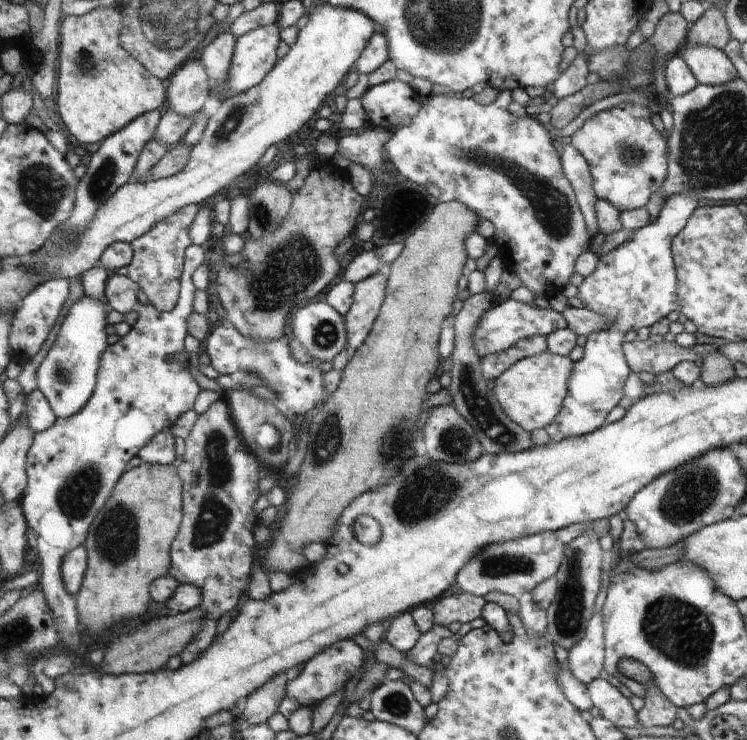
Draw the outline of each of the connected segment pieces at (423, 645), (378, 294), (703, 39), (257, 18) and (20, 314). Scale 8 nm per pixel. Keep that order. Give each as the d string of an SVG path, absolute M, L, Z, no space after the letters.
M436 623L435 626L430 631L427 631L425 634L421 634L420 639L416 642L416 645L408 653L406 653L405 656L410 661L413 661L413 664L422 667L429 666L432 663L434 663L436 659L439 658L437 653L437 647L438 644L440 643L440 640L443 640L444 638L453 635L457 638L457 641L460 640L461 637L456 636L456 634L453 634L448 627Z
M380 272L355 284L354 304L343 316L347 335L346 348L350 353L358 350L366 341L366 336L370 334L382 309L386 294L386 272Z
M709 4L703 16L688 28L686 45L707 45L722 49L730 42L730 38L730 26L727 25L723 6Z
M279 2L263 3L251 12L243 12L238 16L232 25L228 28L229 32L236 40L247 34L250 30L269 26L273 23L277 24L279 18L280 5Z
M59 277L56 279L46 280L39 285L22 303L15 314L14 331L11 333L11 344L14 346L18 358L24 362L29 362L42 350L44 341L52 327L56 324L60 310L69 294L69 280Z

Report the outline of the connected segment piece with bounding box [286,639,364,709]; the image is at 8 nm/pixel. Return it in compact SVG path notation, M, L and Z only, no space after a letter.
M351 639L333 643L326 650L314 656L310 662L306 662L300 676L289 682L286 695L296 699L299 705L314 709L322 700L328 698L348 679L352 678L364 660L364 653L361 649Z

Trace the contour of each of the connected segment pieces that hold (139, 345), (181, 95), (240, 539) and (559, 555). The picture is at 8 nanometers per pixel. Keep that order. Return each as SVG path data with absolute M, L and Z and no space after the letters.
M191 244L186 251L186 263L183 265L183 275L182 275L182 290L179 292L179 301L176 304L176 308L171 312L162 313L158 309L154 309L151 305L144 306L141 302L137 304L136 311L138 312L138 322L132 326L132 330L126 334L126 336L121 337L116 344L112 346L107 346L100 358L100 367L96 376L96 387L90 396L88 402L86 402L85 408L80 410L78 414L72 416L68 419L56 419L53 426L50 426L47 430L44 430L42 433L38 433L35 436L35 442L33 443L32 449L29 451L28 458L28 473L29 473L29 488L27 494L23 498L22 508L25 513L28 525L30 530L33 531L38 536L38 545L36 550L38 551L39 557L41 558L41 563L43 565L43 574L42 582L37 586L44 592L44 597L46 597L46 602L51 608L51 616L55 618L55 624L59 628L59 648L62 652L72 652L75 654L78 651L78 646L80 646L80 638L78 638L78 630L76 630L76 614L78 610L76 608L76 600L74 596L68 592L66 584L62 578L62 564L65 556L68 552L75 550L81 545L85 545L87 541L88 534L91 529L91 525L95 521L95 517L99 515L102 509L107 505L107 501L111 499L112 492L115 489L115 485L119 483L119 480L124 476L125 472L128 470L127 464L129 464L132 458L136 457L140 450L146 446L146 444L151 443L154 436L164 430L164 428L172 428L174 422L178 420L178 416L186 410L193 410L194 400L196 396L200 394L200 386L196 381L196 378L187 370L185 366L179 361L179 355L185 350L184 348L184 338L186 338L186 318L192 316L192 298L194 298L194 284L192 284L192 274L194 270L204 262L204 250L199 245Z
M193 58L169 79L168 104L170 111L182 117L192 117L202 111L210 98L210 86L202 61Z
M222 396L214 402L206 412L198 415L198 420L188 438L185 439L186 452L182 456L182 464L179 474L183 482L183 519L179 529L178 538L171 545L171 569L169 576L175 578L181 584L192 584L200 588L203 593L203 604L200 606L207 612L207 620L199 635L188 644L180 653L182 664L188 665L203 656L208 648L215 642L216 620L224 610L232 610L244 592L244 586L248 584L250 572L255 566L254 554L263 552L252 538L252 528L256 522L253 505L258 499L258 462L256 458L242 446L242 440L238 438L238 428L232 422L232 412Z
M545 531L536 535L527 535L517 540L493 543L484 547L466 567L458 572L458 586L463 591L484 597L488 592L506 593L520 598L524 592L532 592L541 583L555 576L563 563L566 544L557 532Z

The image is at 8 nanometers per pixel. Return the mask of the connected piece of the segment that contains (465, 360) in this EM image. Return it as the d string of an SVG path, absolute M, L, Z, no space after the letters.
M500 256L494 258L484 271L486 291L471 295L466 301L459 303L458 312L453 316L455 346L450 359L451 367L449 368L452 377L452 382L450 382L448 388L452 398L451 406L470 422L475 433L478 434L479 441L483 444L484 451L492 455L522 452L522 450L529 450L534 447L531 433L524 431L518 424L508 418L505 411L500 407L499 401L495 398L491 383L484 379L481 370L481 358L477 354L473 340L482 316L490 308L493 308L493 304L496 302L493 291L502 280L504 268Z

